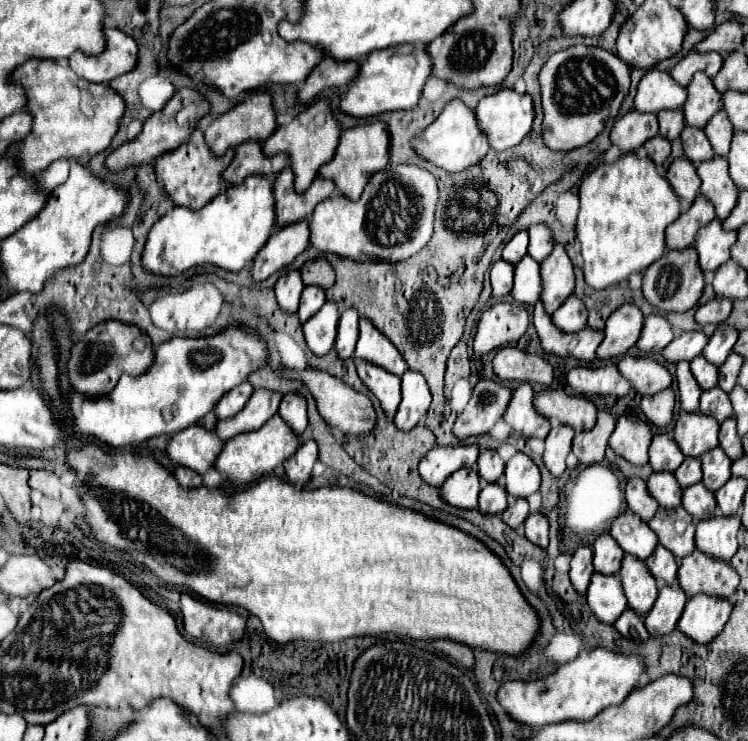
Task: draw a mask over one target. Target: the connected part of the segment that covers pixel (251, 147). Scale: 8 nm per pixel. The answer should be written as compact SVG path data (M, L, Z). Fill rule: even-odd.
M248 142L248 146L240 146L240 150L236 150L234 160L222 172L222 178L230 186L236 186L236 184L240 184L244 178L248 178L252 174L274 178L286 166L288 166L288 156L286 154L276 154L272 158L266 158L262 154L262 148L256 146L256 142Z

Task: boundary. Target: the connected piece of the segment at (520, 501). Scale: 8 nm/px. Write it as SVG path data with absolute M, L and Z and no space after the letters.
M516 498L508 504L508 508L502 514L502 522L508 524L510 528L518 530L524 522L524 518L528 516L528 502L524 498Z

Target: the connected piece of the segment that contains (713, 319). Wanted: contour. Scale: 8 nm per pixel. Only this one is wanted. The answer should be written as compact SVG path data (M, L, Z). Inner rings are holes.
M714 298L714 300L706 302L704 306L700 306L696 310L694 320L700 326L704 326L704 324L716 324L718 326L718 324L726 322L730 310L732 310L732 302L728 302L728 298L724 298L724 300L722 298Z

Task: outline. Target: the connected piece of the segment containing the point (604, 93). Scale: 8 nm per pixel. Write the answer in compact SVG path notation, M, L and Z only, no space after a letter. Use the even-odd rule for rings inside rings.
M572 46L552 54L538 74L542 94L542 140L550 150L568 152L592 142L602 130L606 120L614 118L620 110L630 86L630 68L614 54L602 48Z

